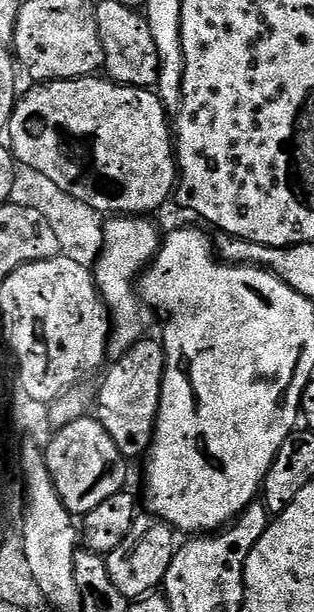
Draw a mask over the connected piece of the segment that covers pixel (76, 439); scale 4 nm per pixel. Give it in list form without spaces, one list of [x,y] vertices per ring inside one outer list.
[[[88,415],[69,423],[54,435],[56,437],[48,445],[45,445],[47,466],[49,467],[49,475],[57,487],[57,495],[61,495],[61,503],[65,503],[65,507],[71,514],[82,515],[93,511],[93,507],[105,503],[105,499],[110,499],[111,496],[124,492],[126,485],[123,484],[127,481],[128,458],[123,457],[121,451],[117,451],[117,443],[113,443],[109,431],[105,431],[105,427],[99,420]]]

